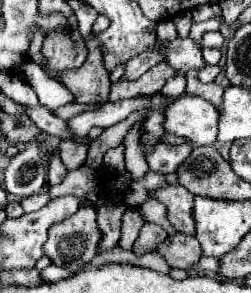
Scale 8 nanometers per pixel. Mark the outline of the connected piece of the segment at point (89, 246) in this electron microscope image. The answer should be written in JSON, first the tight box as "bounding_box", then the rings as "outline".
{"bounding_box":[44,206,102,272],"outline":[[[82,206],[74,216],[50,226],[44,254],[58,266],[78,272],[82,264],[90,262],[102,240],[96,224],[96,206]]]}

